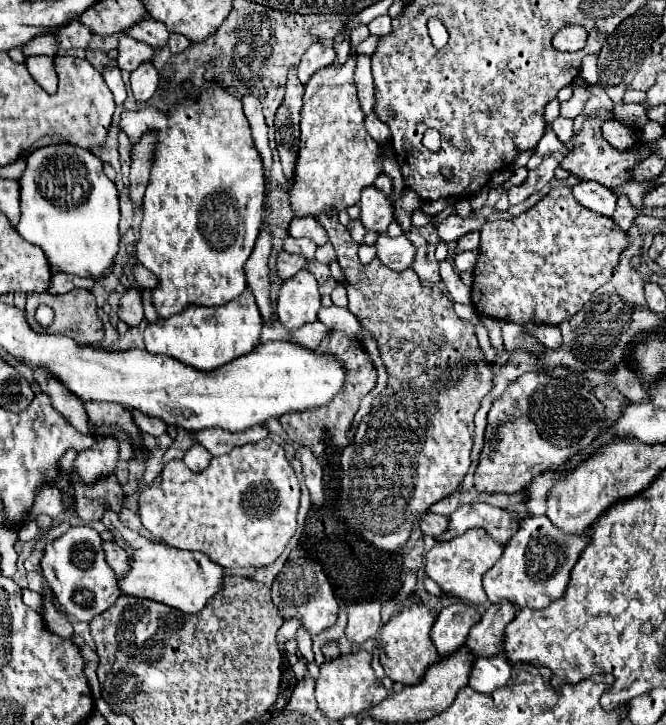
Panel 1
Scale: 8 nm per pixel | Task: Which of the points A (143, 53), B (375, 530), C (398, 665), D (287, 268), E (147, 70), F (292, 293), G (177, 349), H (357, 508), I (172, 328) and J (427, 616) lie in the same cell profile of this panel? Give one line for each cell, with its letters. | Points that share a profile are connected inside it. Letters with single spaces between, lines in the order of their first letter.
A
B H
C J
D
E
F
G I

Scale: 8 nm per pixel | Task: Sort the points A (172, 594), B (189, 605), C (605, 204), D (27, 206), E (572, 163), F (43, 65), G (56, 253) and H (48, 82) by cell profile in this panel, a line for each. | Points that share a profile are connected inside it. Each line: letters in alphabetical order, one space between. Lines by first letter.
A B
C
D G
E
F H

